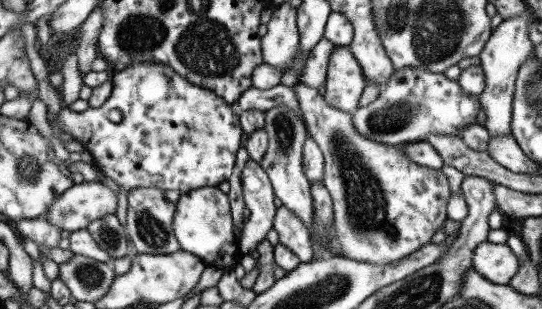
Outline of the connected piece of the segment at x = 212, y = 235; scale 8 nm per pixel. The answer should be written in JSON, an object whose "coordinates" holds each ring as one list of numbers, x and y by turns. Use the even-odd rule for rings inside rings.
{"coordinates":[[217,187,198,188,180,193,175,202,172,231,181,250,202,258,206,266,216,267,222,273,232,271,241,255,238,237,233,233,228,197]]}

